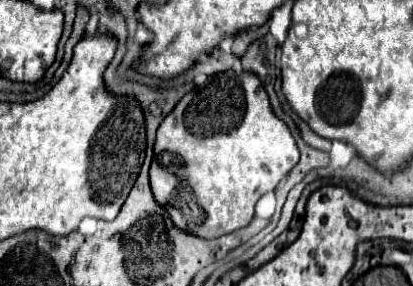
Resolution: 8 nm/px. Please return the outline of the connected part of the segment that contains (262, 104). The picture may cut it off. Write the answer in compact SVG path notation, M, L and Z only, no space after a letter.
M224 71L210 77L206 85L186 93L160 123L150 167L150 187L178 227L202 239L214 239L246 227L254 217L256 201L264 193L276 189L278 181L288 175L298 159L298 145L288 125L274 115L258 75L252 71L242 71L238 75Z

